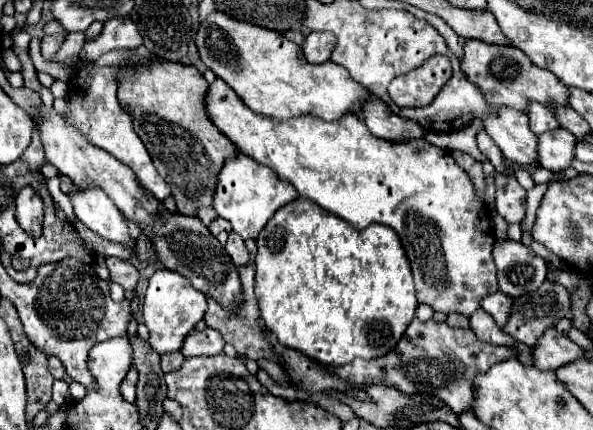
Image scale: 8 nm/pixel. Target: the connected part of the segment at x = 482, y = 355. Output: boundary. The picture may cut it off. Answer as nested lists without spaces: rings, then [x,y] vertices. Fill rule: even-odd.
[[[414,318],[404,332],[402,340],[396,344],[396,348],[380,358],[362,360],[356,358],[350,364],[344,366],[324,366],[326,370],[332,370],[336,378],[344,378],[346,382],[358,384],[386,384],[390,388],[396,388],[406,394],[432,394],[442,398],[456,414],[472,408],[472,380],[478,372],[488,370],[488,366],[512,358],[514,350],[504,346],[486,344],[476,338],[476,334],[470,328],[452,328],[446,322],[420,322]]]

